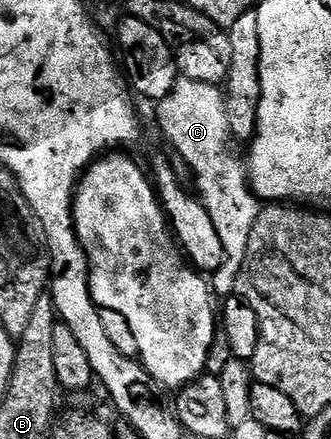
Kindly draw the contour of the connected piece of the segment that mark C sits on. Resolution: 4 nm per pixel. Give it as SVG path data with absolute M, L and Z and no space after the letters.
M181 77L176 80L172 92L159 100L155 107L161 133L192 170L196 178L195 192L210 213L210 221L214 221L214 229L218 229L218 237L222 237L224 260L217 271L211 272L211 290L220 297L231 296L236 291L236 278L244 258L248 256L250 237L262 203L252 191L249 164L240 160L239 153L235 151L237 148L233 146L234 136L225 92L217 84Z

